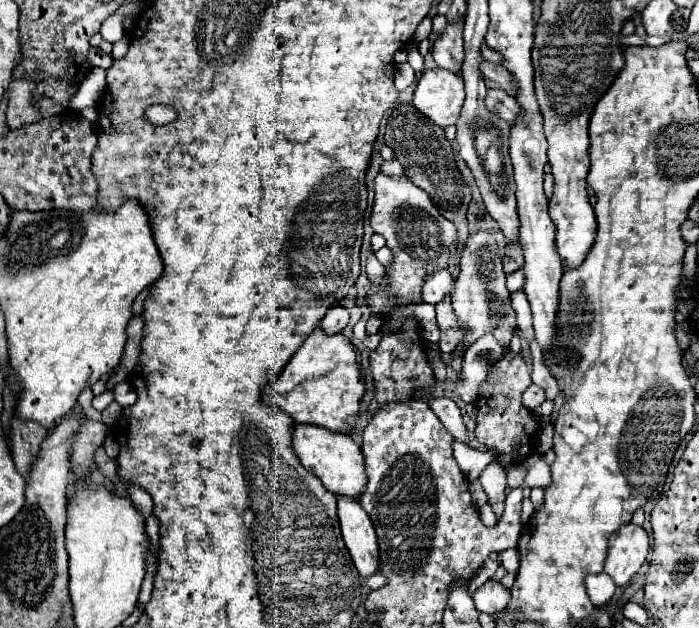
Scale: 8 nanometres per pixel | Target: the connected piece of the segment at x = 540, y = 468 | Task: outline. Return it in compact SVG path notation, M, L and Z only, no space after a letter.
M538 459L526 475L526 485L528 487L541 487L542 489L547 488L552 483L552 473L550 473L550 467L546 465L544 459Z

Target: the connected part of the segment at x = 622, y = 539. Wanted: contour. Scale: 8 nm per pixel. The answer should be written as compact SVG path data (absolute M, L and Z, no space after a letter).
M622 525L608 539L608 555L604 563L604 571L612 577L616 587L624 587L632 575L638 573L648 553L648 533L634 525Z

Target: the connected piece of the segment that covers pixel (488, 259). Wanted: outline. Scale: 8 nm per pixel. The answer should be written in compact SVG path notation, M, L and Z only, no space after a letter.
M486 231L470 233L464 243L462 257L460 257L460 275L458 275L454 291L452 291L452 307L456 311L458 321L468 325L468 329L462 337L462 343L466 343L466 345L470 345L476 339L480 339L482 335L494 331L494 327L500 325L498 321L504 323L504 331L512 331L512 335L514 335L514 329L516 329L514 309L510 305L510 293L506 289L506 275L502 271L498 245L496 245L496 239Z

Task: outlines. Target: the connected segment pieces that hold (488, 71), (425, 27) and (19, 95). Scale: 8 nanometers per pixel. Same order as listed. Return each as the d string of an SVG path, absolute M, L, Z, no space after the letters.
M482 61L480 73L482 73L484 81L486 81L486 87L502 87L510 95L516 93L514 83L512 83L512 77L510 77L510 73L506 73L506 69L502 69L502 65Z
M424 17L412 35L412 45L416 47L422 39L428 39L430 35L432 35L432 17Z
M12 81L10 103L8 103L10 129L18 129L26 123L36 123L42 119L42 117L38 117L38 111L34 109L34 103L30 101L32 87L34 87L34 81Z

